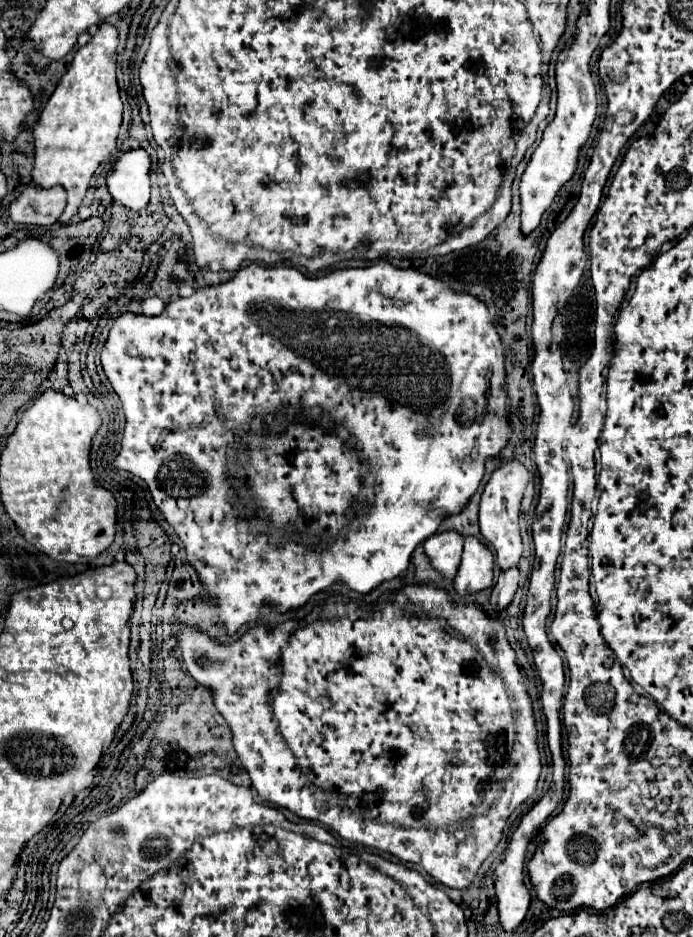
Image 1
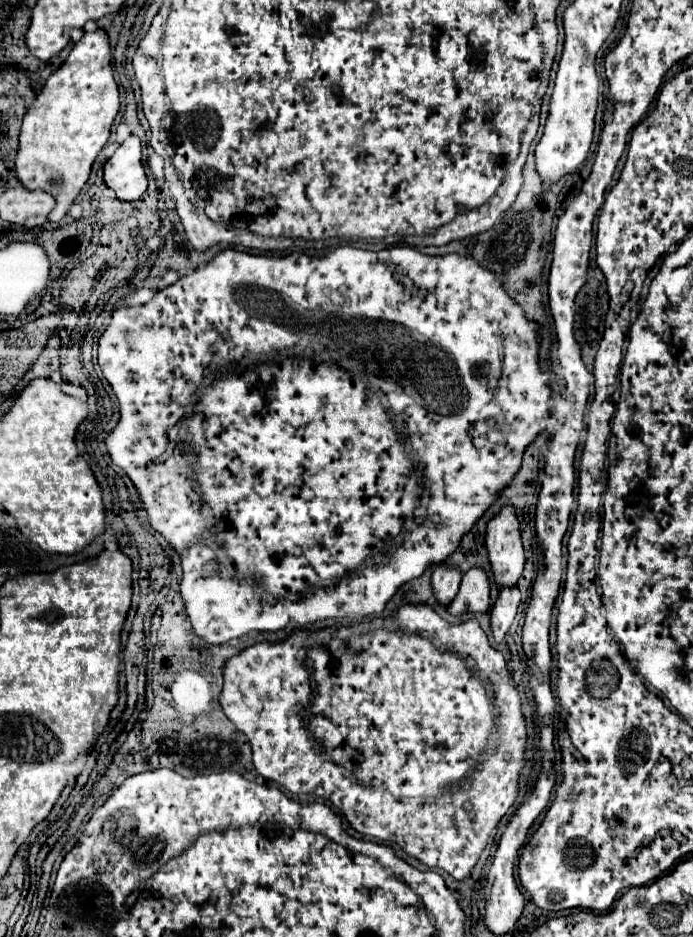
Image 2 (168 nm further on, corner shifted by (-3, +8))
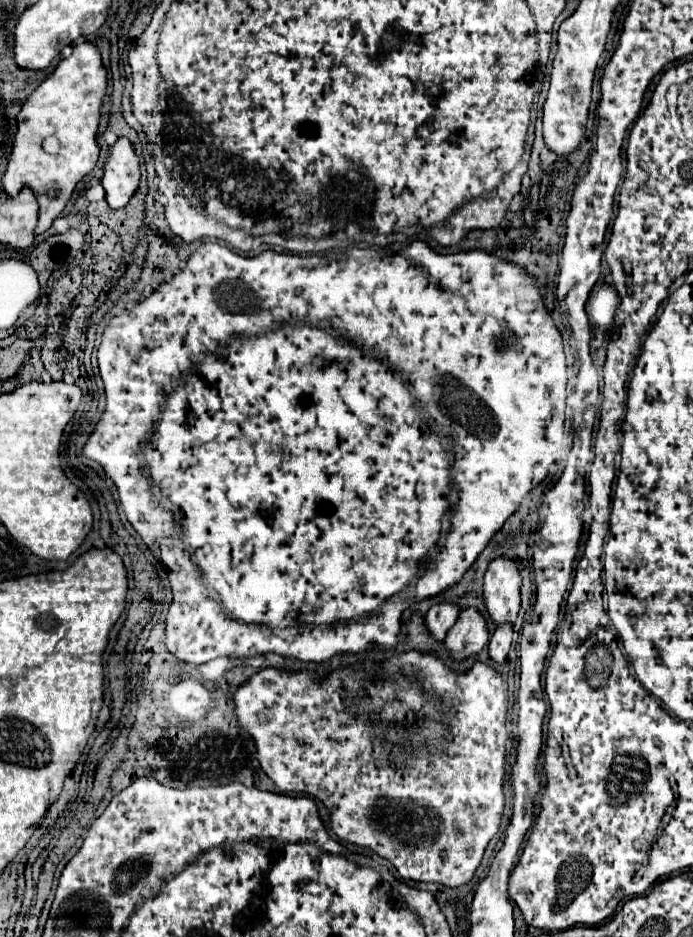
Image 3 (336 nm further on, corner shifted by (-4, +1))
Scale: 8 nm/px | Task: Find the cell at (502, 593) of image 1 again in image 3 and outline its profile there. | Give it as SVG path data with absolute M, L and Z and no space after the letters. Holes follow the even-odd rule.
M504 624L500 628L496 628L494 636L490 638L488 644L488 654L496 664L504 664L508 650L510 650L510 640L512 640L512 626Z

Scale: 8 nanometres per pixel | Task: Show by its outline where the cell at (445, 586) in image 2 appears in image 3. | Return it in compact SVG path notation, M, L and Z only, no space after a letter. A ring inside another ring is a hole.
M440 604L440 606L432 606L426 614L426 628L430 632L430 636L436 642L444 642L446 632L456 624L456 616L460 614L460 610L452 604Z

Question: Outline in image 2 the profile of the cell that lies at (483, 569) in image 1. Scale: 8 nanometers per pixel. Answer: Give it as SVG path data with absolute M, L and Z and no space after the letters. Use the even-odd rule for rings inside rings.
M471 567L461 581L459 593L449 603L449 611L453 615L461 615L465 611L487 611L489 609L489 577L485 569Z

